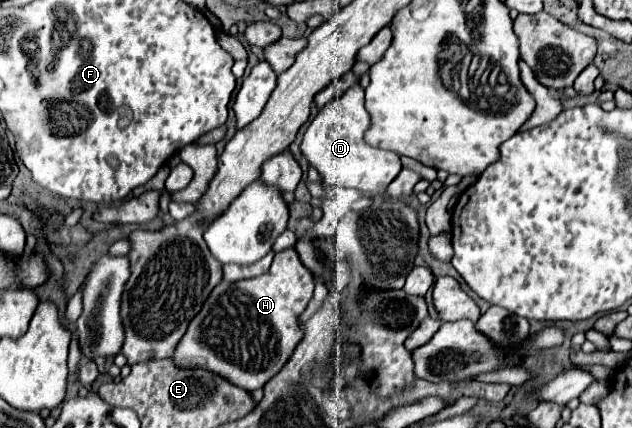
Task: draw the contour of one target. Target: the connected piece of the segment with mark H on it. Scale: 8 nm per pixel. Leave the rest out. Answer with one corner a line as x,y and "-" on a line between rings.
293,249
275,253
269,271
259,277
235,283
221,281
211,291
199,315
189,323
173,361
179,367
207,367
247,391
263,387
287,363
301,341
303,333
297,327
297,319
311,301
313,287
313,275
303,267

